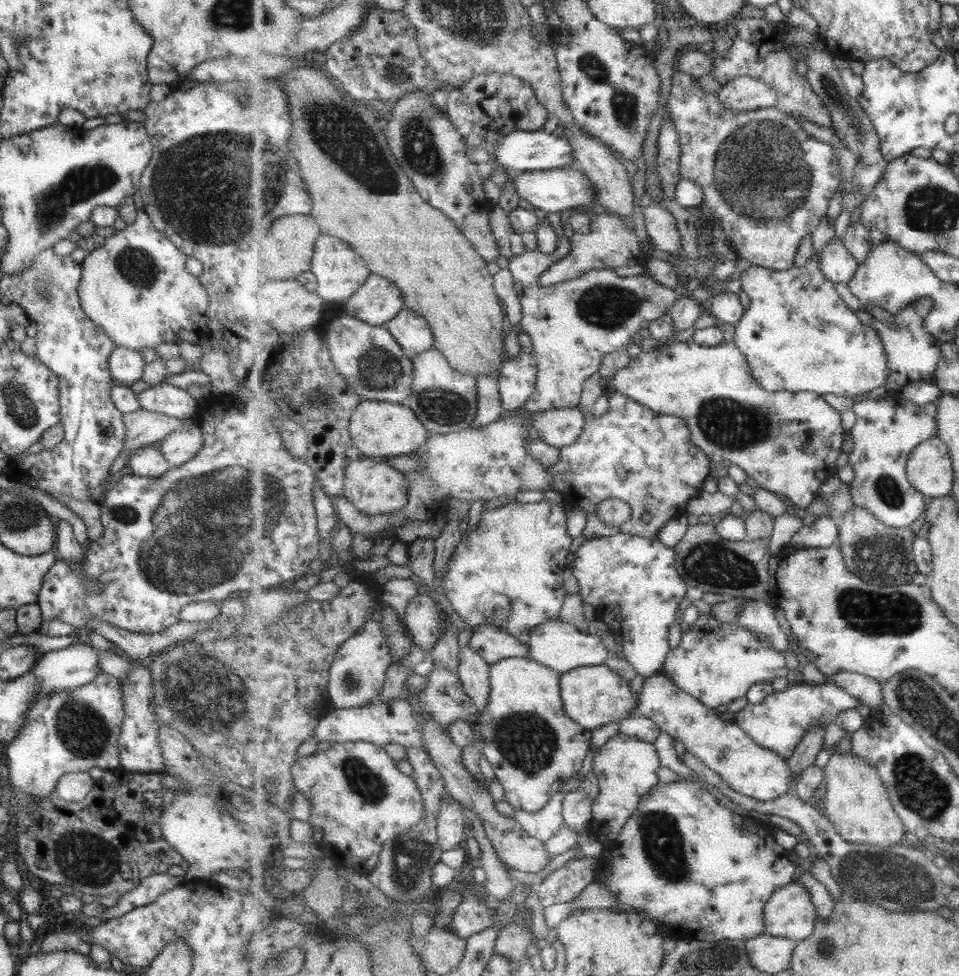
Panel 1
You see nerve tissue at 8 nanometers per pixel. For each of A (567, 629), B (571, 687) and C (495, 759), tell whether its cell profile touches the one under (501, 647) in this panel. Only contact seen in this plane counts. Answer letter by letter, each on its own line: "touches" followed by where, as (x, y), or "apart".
A: touches (528, 647)
B: apart
C: touches (509, 657)

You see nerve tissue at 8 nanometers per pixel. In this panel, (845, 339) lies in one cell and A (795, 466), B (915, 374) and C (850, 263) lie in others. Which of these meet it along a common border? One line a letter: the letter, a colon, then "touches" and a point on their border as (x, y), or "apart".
A: touches (758, 382)
B: touches (884, 350)
C: touches (819, 262)

